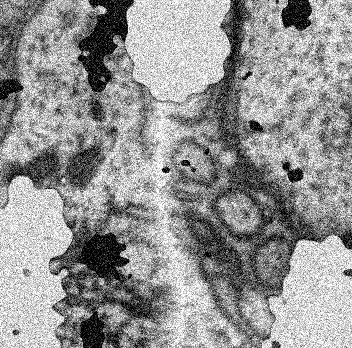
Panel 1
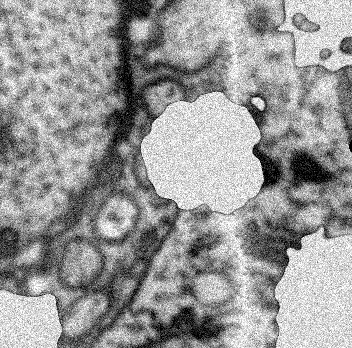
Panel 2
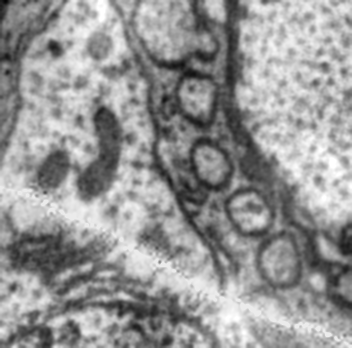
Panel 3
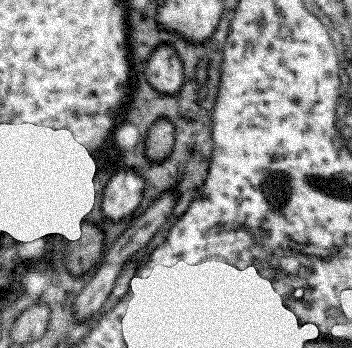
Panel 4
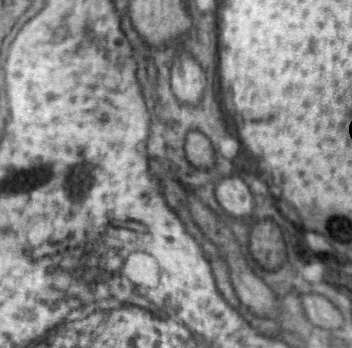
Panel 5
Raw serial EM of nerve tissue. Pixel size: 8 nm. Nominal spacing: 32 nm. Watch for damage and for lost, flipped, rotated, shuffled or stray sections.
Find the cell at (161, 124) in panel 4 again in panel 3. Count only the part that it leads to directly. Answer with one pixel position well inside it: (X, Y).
(211, 167)

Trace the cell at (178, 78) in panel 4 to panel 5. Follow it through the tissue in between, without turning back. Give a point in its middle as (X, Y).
(187, 80)

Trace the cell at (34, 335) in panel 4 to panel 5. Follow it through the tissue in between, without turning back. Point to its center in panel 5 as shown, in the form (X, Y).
(321, 313)

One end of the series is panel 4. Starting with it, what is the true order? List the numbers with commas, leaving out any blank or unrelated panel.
4, 5, 1, 2, 3

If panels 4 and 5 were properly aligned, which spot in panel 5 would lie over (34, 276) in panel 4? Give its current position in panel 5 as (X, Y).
(315, 266)

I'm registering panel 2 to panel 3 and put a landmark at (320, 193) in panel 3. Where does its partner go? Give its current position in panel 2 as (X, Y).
(42, 200)

